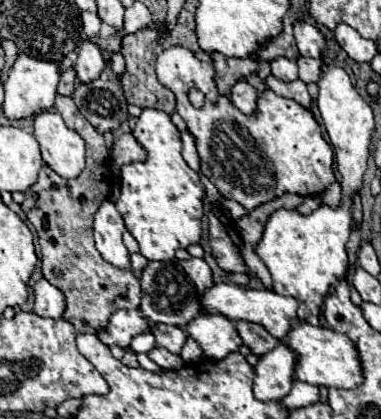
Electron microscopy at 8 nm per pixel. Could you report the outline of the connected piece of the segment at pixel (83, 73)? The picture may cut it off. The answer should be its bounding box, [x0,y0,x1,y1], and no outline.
[75,41,105,83]

